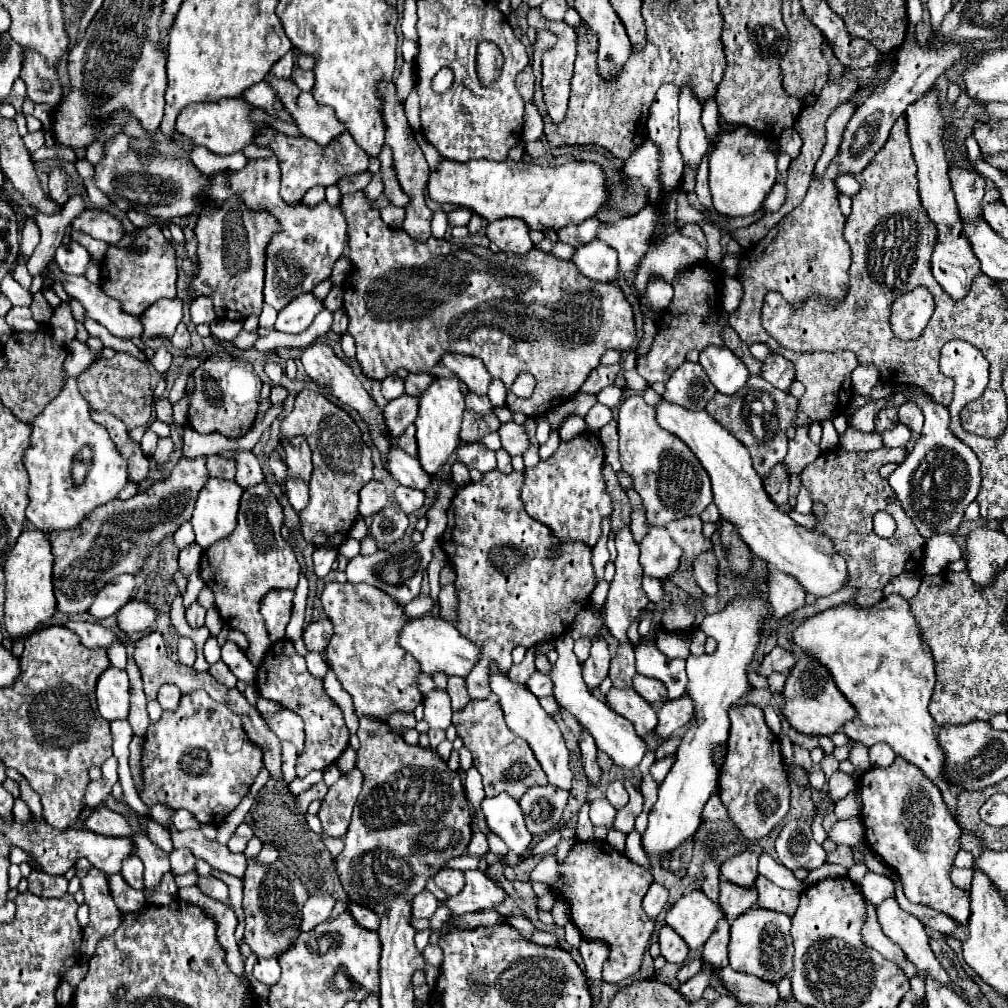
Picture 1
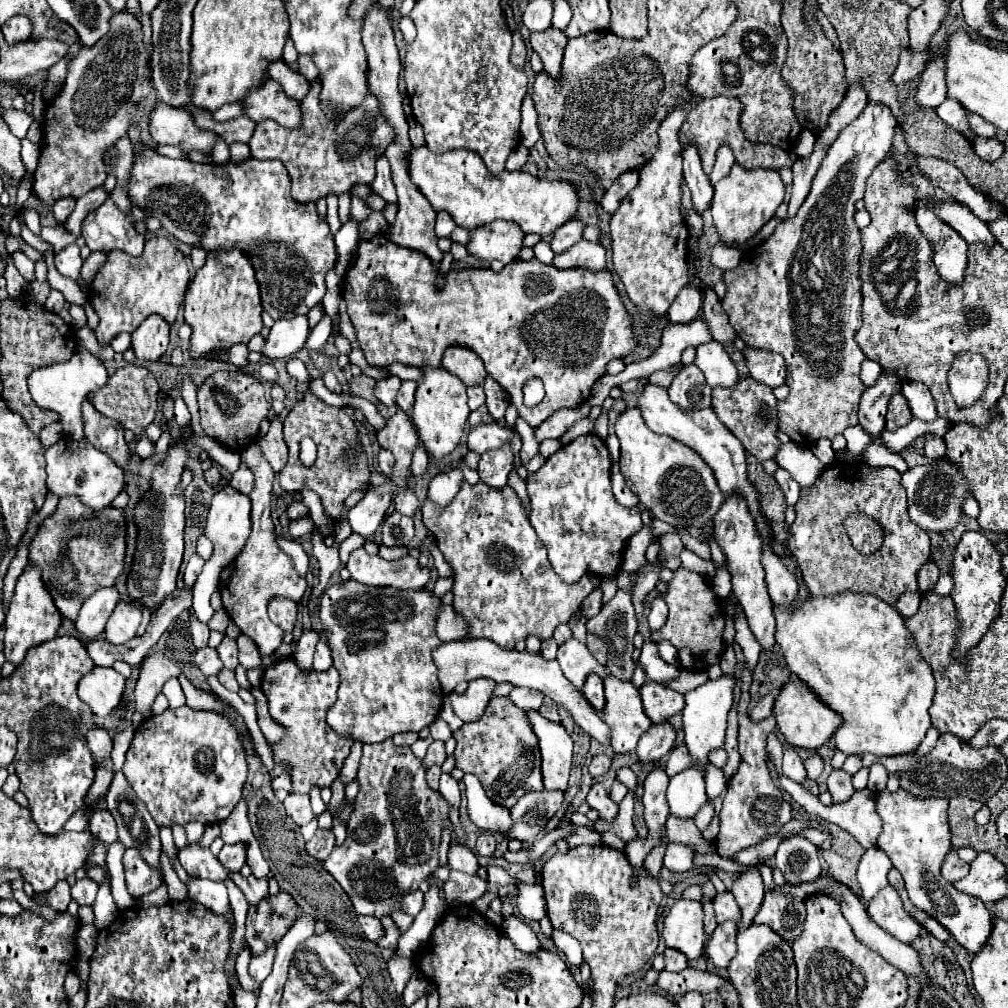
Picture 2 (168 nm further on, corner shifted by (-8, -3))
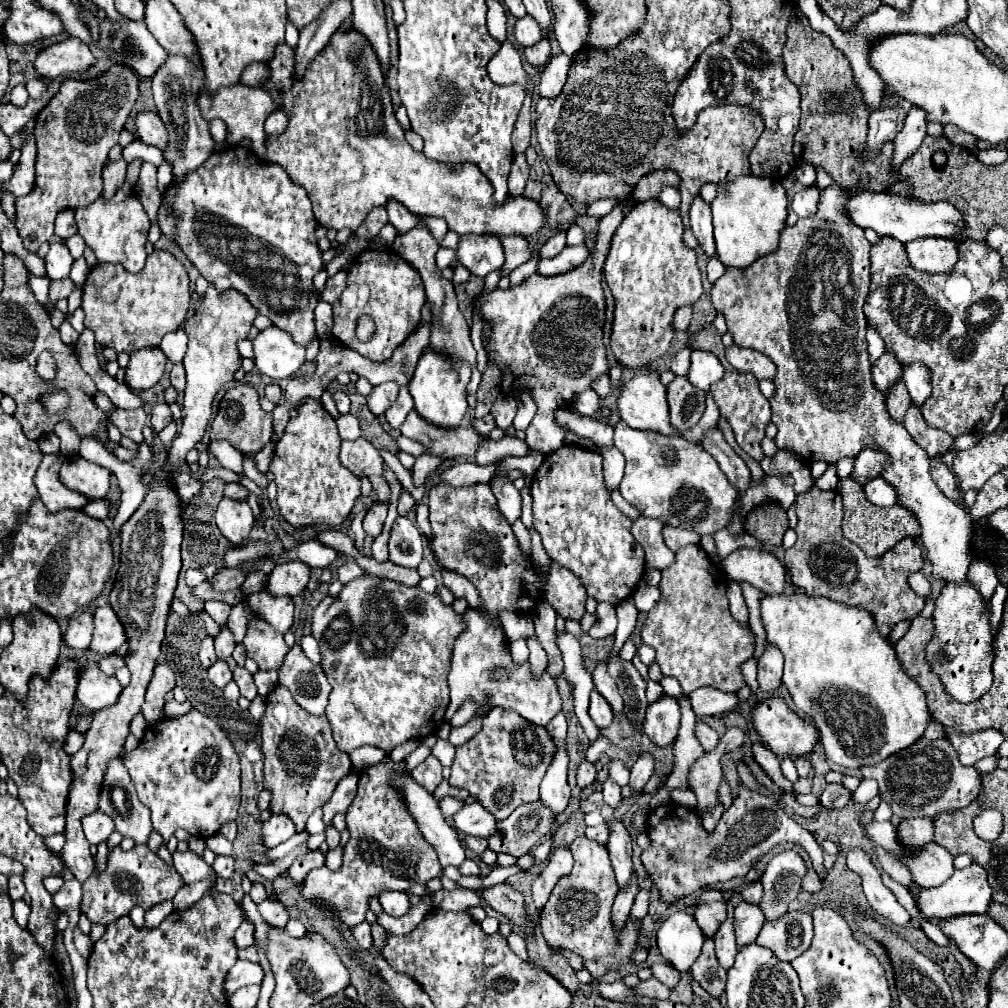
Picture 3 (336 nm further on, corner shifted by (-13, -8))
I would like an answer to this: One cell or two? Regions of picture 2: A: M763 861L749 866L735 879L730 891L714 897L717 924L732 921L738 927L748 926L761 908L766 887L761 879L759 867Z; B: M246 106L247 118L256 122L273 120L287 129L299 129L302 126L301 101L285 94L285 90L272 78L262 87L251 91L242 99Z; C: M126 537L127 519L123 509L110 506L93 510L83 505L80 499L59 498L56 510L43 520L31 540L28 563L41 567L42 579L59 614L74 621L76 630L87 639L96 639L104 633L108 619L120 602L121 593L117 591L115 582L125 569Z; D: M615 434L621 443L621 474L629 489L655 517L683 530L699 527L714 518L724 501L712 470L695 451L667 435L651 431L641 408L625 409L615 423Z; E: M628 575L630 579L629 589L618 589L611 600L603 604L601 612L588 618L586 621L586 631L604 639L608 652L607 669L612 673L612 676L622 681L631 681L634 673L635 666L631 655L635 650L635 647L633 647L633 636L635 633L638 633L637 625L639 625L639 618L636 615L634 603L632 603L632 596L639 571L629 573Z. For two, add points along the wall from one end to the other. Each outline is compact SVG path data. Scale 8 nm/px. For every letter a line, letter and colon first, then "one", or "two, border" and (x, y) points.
A: two, border (730, 889), (741, 912), (742, 926)
B: one
C: two, border (114, 585), (103, 586), (93, 593), (80, 607), (75, 621)
D: one
E: one

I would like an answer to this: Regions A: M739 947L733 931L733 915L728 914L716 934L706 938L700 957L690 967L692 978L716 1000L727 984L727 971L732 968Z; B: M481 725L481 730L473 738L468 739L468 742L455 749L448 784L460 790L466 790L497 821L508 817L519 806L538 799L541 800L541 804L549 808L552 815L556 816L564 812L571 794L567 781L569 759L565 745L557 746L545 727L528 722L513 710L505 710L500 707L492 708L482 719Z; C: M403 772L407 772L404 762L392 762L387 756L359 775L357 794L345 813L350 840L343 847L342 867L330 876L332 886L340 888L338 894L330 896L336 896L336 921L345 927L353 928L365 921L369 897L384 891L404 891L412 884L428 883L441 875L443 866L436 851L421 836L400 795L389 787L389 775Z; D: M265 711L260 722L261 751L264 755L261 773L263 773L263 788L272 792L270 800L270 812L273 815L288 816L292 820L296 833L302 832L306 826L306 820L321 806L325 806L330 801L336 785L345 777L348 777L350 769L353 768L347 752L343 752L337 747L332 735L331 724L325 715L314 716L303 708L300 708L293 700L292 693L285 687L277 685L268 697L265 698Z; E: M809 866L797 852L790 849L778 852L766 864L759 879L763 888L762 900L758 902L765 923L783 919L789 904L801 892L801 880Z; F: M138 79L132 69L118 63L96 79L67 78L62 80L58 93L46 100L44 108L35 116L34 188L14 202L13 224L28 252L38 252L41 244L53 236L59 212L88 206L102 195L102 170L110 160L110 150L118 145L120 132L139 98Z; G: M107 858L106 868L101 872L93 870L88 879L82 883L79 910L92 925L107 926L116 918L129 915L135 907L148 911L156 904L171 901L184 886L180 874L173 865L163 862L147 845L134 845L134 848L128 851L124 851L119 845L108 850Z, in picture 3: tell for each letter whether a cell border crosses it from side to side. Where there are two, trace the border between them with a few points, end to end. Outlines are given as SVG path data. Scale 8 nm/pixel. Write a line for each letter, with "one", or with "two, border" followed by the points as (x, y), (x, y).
A: two, border (713, 937), (712, 944), (716, 962), (727, 970)
B: two, border (558, 746), (539, 784), (539, 798)
C: one
D: one
E: one
F: one
G: one

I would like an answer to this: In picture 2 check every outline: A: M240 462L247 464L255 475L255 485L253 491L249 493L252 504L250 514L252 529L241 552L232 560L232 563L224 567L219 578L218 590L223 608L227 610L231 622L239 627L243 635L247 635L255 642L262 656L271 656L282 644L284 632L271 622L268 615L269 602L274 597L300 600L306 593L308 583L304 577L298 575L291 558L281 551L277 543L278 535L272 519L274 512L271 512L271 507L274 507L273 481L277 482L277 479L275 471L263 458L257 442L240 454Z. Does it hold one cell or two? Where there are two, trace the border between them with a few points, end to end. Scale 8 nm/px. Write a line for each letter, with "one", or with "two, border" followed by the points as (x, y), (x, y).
A: one

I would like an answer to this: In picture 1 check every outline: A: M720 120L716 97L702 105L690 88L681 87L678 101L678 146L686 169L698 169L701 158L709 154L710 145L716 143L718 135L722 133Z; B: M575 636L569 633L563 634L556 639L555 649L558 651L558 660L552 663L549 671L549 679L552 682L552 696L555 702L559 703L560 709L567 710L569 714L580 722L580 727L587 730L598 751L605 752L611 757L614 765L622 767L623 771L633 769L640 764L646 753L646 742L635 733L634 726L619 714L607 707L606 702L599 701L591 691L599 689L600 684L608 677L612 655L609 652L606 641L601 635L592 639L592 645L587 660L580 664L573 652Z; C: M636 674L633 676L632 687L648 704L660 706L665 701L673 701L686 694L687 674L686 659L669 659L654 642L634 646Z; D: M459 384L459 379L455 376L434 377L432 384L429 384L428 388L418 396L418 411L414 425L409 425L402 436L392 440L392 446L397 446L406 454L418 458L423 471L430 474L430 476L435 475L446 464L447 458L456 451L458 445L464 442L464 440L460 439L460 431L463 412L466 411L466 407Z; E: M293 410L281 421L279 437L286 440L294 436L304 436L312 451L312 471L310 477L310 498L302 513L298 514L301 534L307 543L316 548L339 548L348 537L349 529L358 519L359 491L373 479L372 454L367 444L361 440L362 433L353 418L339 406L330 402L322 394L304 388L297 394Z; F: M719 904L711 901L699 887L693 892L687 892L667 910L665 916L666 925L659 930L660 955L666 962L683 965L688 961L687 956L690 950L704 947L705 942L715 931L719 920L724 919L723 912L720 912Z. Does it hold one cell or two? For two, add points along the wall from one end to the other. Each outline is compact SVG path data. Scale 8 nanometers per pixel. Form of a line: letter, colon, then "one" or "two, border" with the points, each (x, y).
A: two, border (702, 105), (701, 125), (710, 144)
B: two, border (582, 664), (580, 671), (582, 680), (590, 691)
C: two, border (636, 674), (658, 679), (665, 686), (666, 700)
D: two, border (414, 425), (417, 445), (416, 456)
E: one
F: two, border (665, 925), (668, 925), (690, 949)

